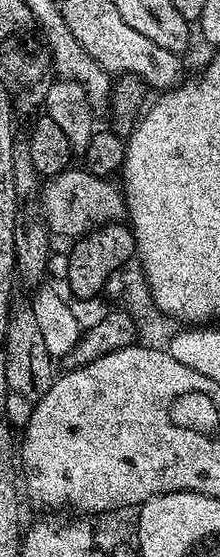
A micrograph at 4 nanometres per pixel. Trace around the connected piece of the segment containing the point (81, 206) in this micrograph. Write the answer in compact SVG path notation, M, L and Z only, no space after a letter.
M80 166L69 167L68 171L59 172L56 176L51 177L42 188L42 215L44 223L48 225L49 233L52 236L66 235L79 238L99 225L123 221L126 216L126 197L123 191L117 185L115 188L112 183L111 179L95 176L93 172Z

